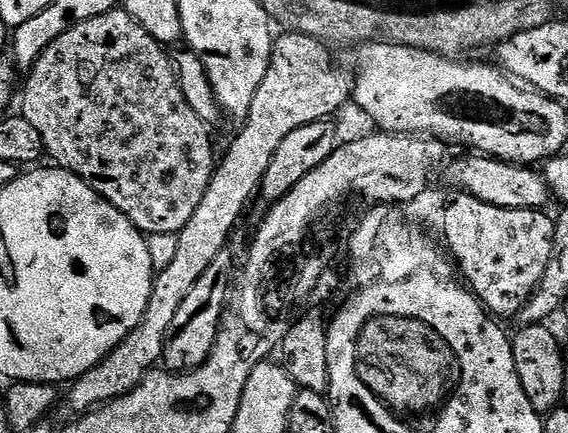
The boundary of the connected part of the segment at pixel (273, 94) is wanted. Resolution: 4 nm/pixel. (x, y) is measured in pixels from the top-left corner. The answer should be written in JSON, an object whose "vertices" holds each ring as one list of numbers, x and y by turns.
{"vertices":[[282,32,275,37,268,72,264,72,264,80,260,88,256,88,252,108,241,123,242,131,235,136,226,155,223,158,221,155,208,184,208,192,204,192,204,200,200,200,200,208,196,208,192,220,188,220,178,234,176,257,157,271,152,300,148,300,148,312,144,312,140,324,108,357,76,379,67,389,70,390,67,394,65,391,64,402,66,398,66,410,70,416,89,414,104,403,132,392,132,388,139,386,146,375,162,362,168,328,172,328,176,308,180,308,184,296,192,292,196,280,204,276,216,256,227,249,229,242,226,241,237,226,246,204,259,197,264,172,268,172,268,164,272,164,272,156,276,156,276,148,280,148,284,136,296,132,296,128,304,124,333,119,333,114,345,102,351,101,354,74,334,62,329,49,331,47,323,39,310,34]]}

